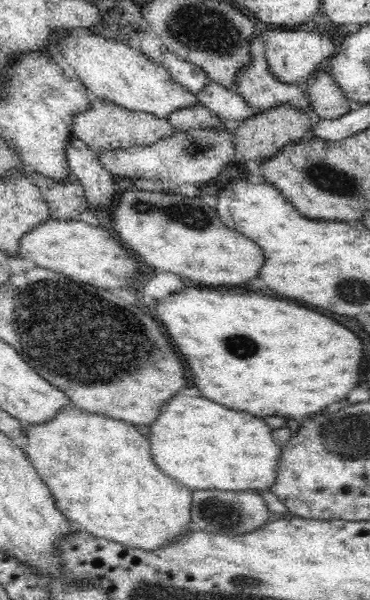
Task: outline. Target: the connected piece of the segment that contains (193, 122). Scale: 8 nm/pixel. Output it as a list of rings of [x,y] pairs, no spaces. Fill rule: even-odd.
[[[202,104],[177,110],[167,120],[174,128],[183,131],[193,128],[227,128],[227,123]]]

